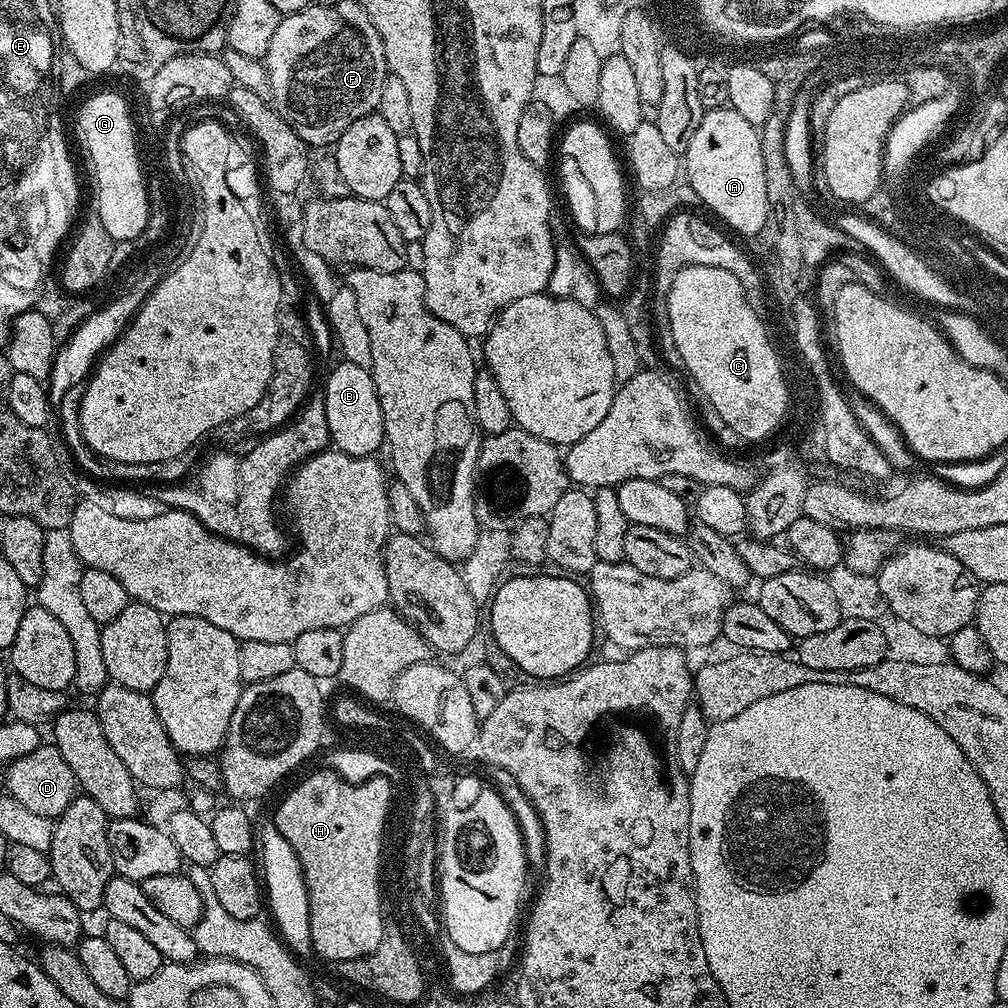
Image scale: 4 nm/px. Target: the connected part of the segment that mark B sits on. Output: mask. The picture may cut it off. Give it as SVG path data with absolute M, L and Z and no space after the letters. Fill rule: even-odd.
M340 362L340 365L328 376L322 385L324 405L326 406L326 426L330 426L328 435L331 447L348 456L377 455L379 448L385 447L384 415L378 402L378 390L372 381L368 368L357 364Z

